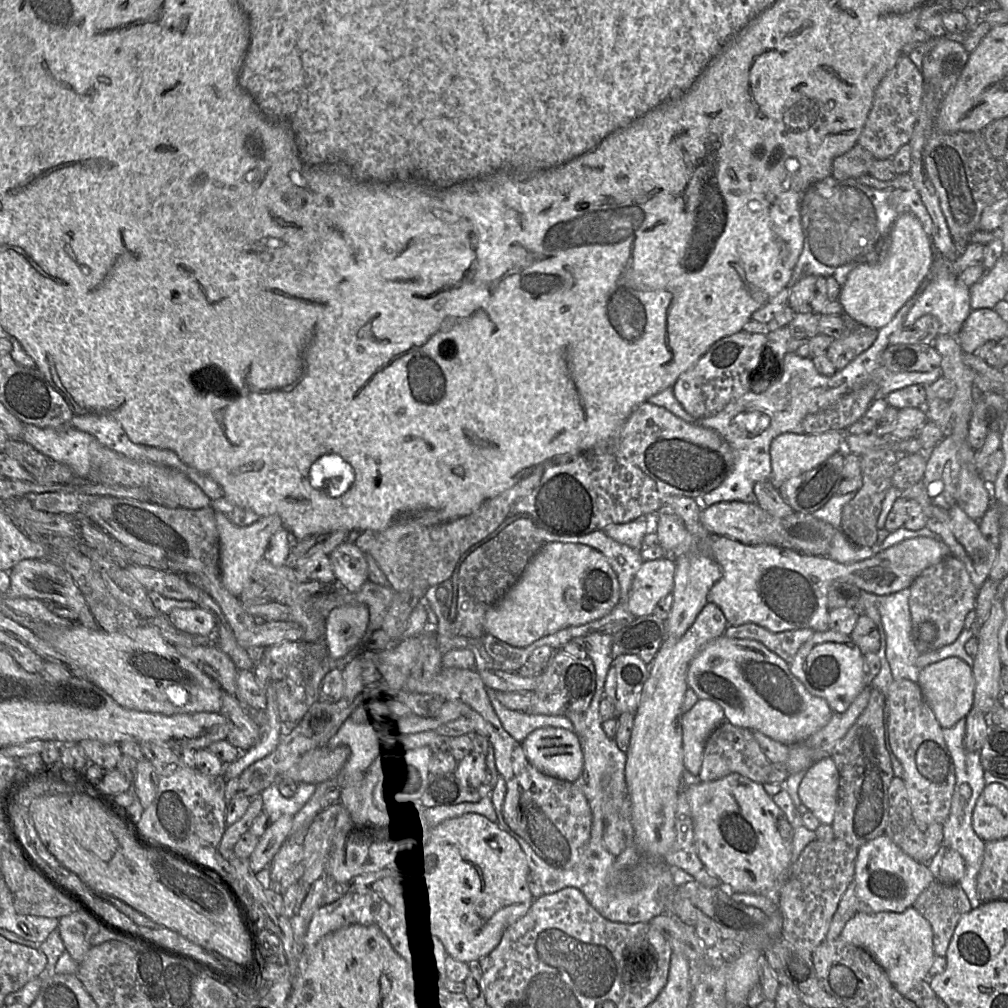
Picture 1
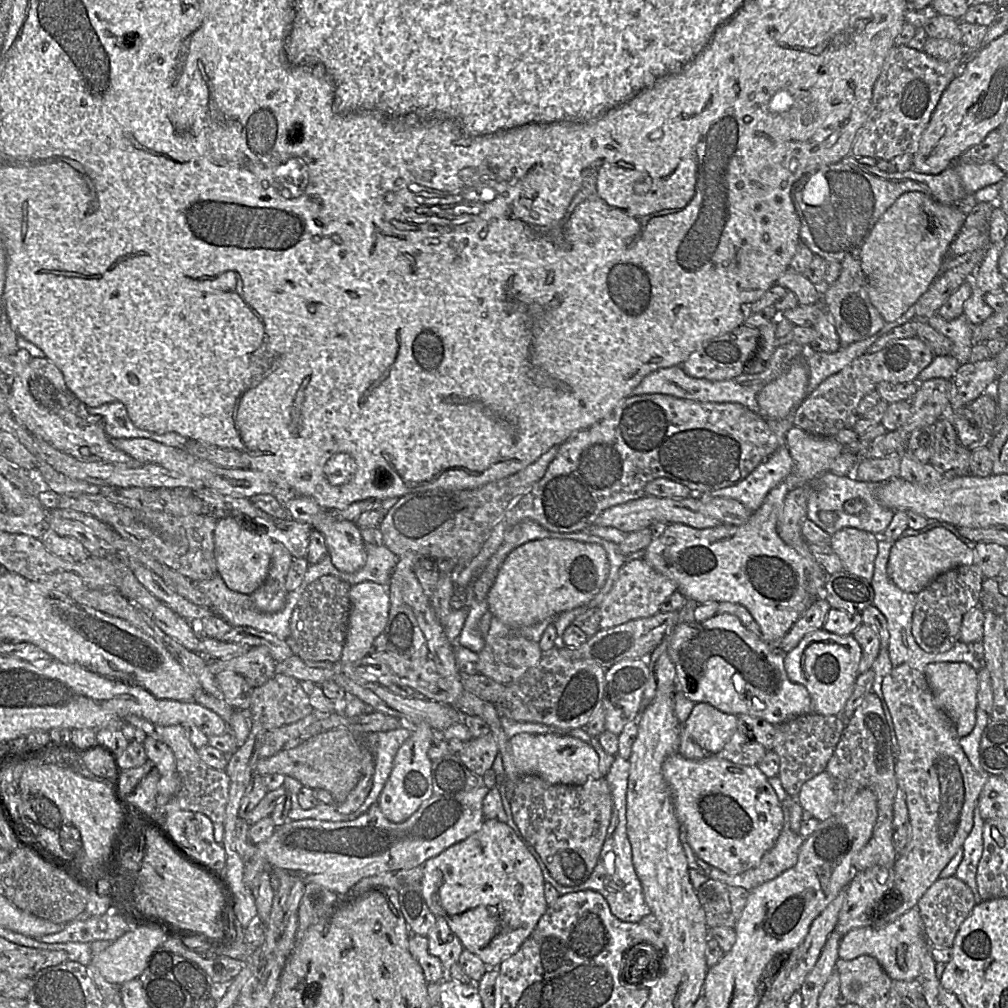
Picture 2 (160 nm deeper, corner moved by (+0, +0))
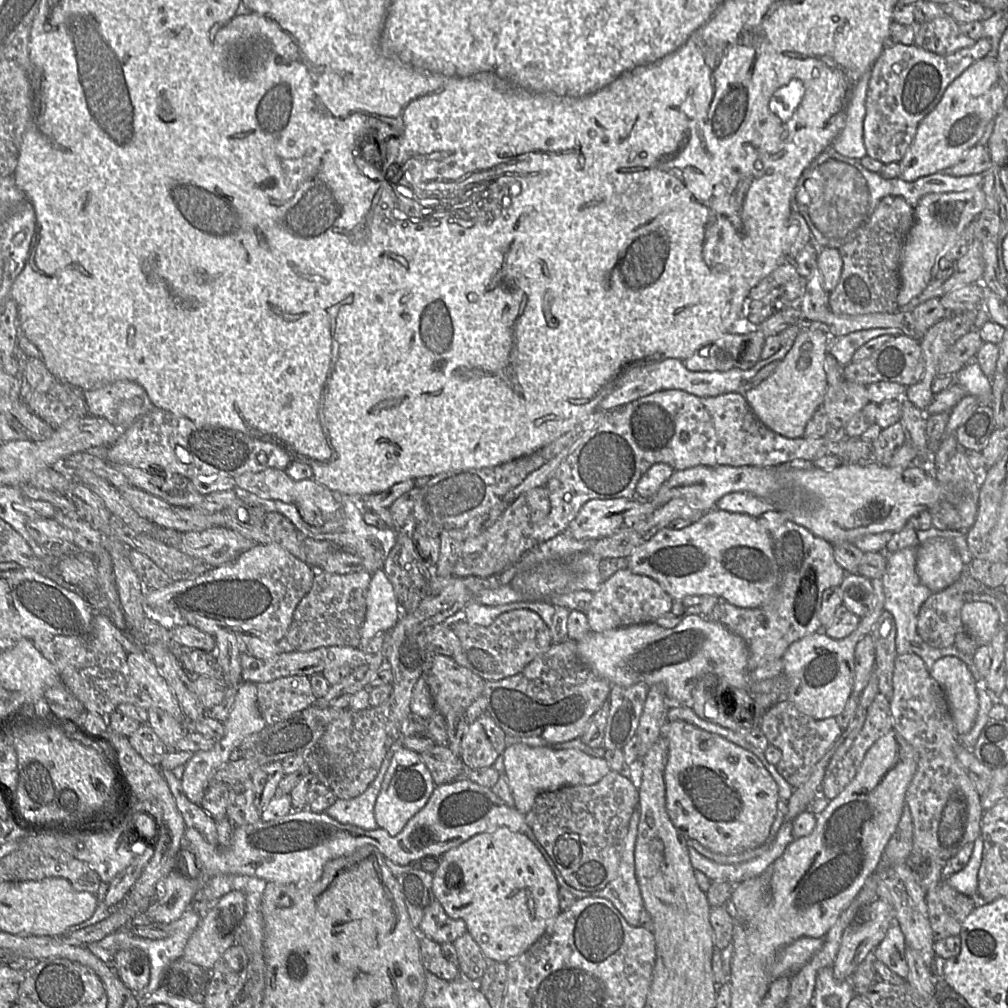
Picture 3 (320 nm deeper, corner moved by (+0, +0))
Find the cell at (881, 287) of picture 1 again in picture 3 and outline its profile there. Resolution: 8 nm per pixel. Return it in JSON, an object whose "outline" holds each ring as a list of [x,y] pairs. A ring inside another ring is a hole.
{"outline":[[[981,187],[963,192],[931,193],[920,198],[914,207],[915,222],[902,249],[900,278],[901,288],[897,297],[899,309],[921,294],[932,277],[937,258],[956,240],[962,230],[976,220],[985,208],[985,194]]]}

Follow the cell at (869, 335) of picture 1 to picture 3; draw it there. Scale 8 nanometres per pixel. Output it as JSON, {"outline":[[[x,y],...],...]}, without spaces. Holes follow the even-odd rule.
{"outline":[[[889,195],[881,199],[856,236],[839,248],[843,261],[842,272],[837,286],[829,293],[829,308],[833,313],[862,315],[894,313],[899,310],[897,297],[901,288],[900,264],[902,249],[914,222],[914,208],[904,198]]]}

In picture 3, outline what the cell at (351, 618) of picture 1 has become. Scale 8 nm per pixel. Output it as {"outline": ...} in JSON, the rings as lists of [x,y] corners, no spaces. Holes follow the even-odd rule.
{"outline":[[[382,569],[371,575],[366,595],[366,613],[360,628],[358,648],[377,633],[390,631],[401,616],[394,589]]]}

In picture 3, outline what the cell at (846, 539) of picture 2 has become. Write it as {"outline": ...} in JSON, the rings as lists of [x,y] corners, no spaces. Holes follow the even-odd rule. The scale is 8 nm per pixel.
{"outline":[[[871,579],[874,589],[874,606],[871,612],[862,617],[857,628],[843,639],[833,639],[827,636],[823,630],[809,634],[795,642],[793,642],[784,652],[782,656],[783,675],[788,682],[788,697],[797,710],[817,720],[836,717],[842,713],[845,705],[852,694],[853,675],[854,675],[854,654],[856,645],[859,640],[870,635],[875,622],[878,620],[884,609],[884,588],[881,579]]]}

